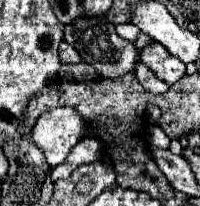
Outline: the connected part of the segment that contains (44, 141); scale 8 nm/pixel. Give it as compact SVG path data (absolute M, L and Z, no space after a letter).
M54 107L42 113L32 129L32 141L44 151L50 167L66 161L70 149L84 137L84 119L72 107Z

